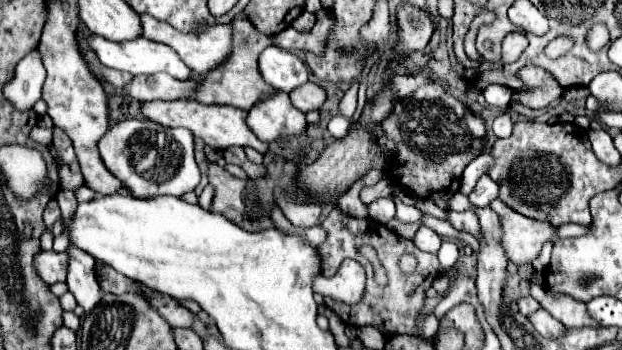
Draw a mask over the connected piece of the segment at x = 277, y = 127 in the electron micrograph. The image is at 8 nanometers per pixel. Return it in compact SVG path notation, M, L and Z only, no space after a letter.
M283 91L255 105L247 115L247 125L265 143L273 143L293 135L303 135L307 131L305 113L297 111L291 105L289 95Z

